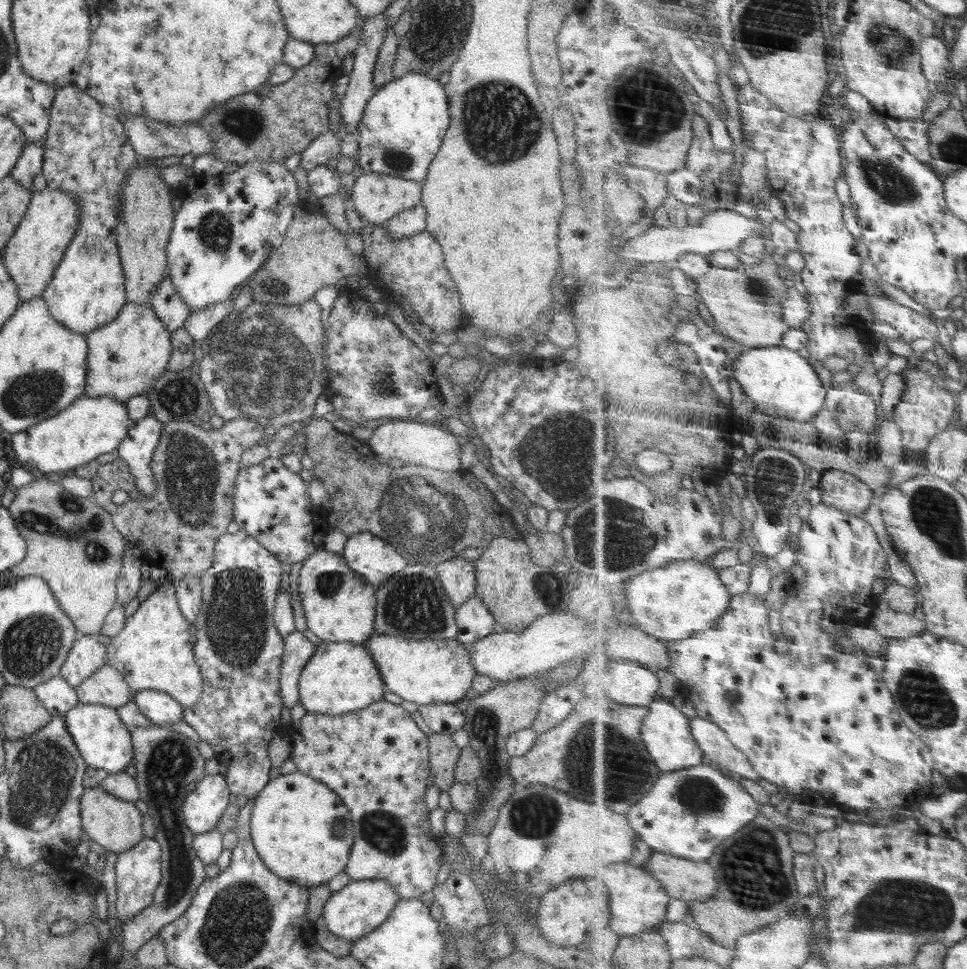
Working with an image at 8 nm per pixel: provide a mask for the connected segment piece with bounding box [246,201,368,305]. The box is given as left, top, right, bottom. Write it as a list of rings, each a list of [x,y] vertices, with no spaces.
[[[302,201],[293,213],[294,218],[288,225],[282,244],[271,252],[264,266],[246,281],[254,301],[270,305],[299,305],[314,299],[324,286],[342,285],[359,274],[368,275],[367,258],[359,257],[348,249],[347,237],[328,221],[319,201]]]

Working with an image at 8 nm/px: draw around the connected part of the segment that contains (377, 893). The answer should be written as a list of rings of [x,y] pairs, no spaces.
[[[350,880],[344,888],[333,893],[326,901],[323,919],[332,934],[353,942],[380,926],[400,899],[396,891],[384,880]]]

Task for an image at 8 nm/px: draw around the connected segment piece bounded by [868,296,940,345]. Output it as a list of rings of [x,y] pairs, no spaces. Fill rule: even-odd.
[[[872,297],[870,306],[874,322],[887,322],[900,333],[903,341],[914,344],[918,338],[938,339],[940,328],[935,319],[894,301],[891,297]]]

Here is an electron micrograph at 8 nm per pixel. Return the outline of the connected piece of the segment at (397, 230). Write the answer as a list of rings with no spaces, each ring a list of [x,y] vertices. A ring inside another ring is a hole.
[[[423,204],[403,210],[399,215],[390,218],[384,224],[391,239],[410,238],[420,234],[426,228],[427,212]]]

